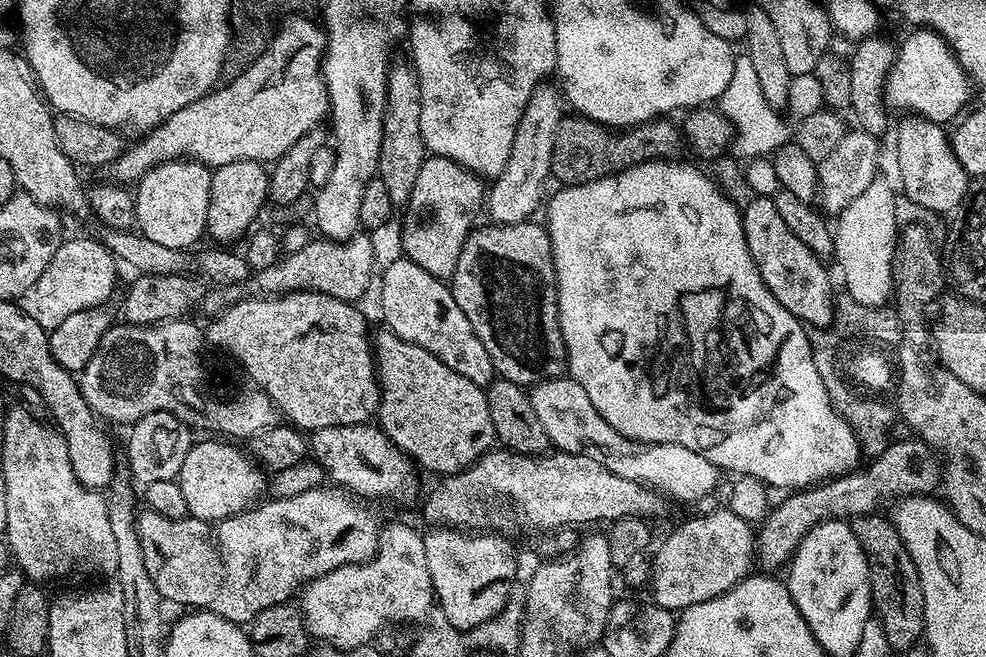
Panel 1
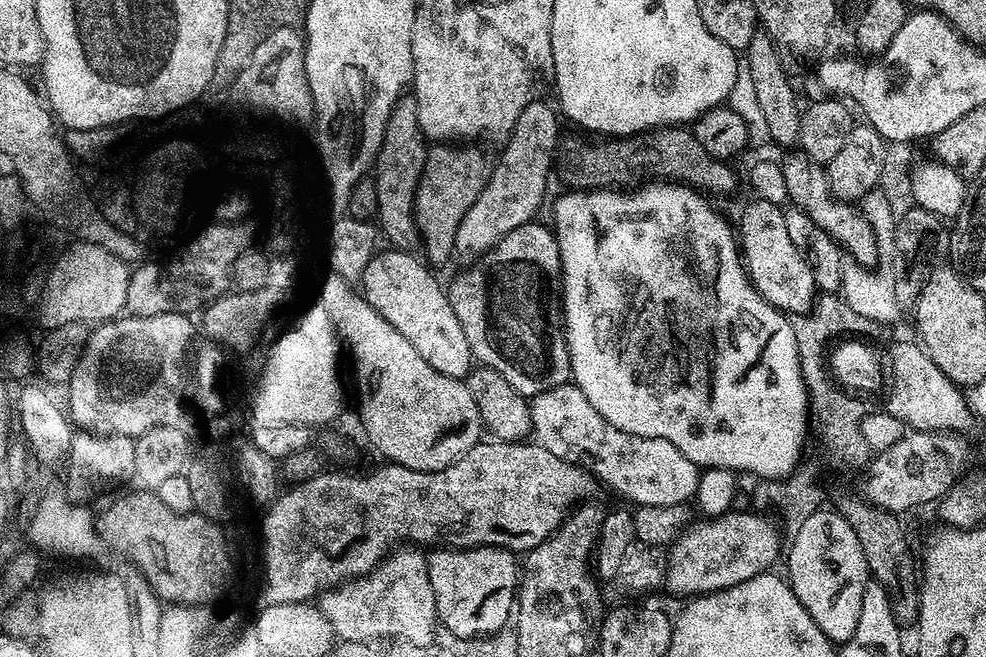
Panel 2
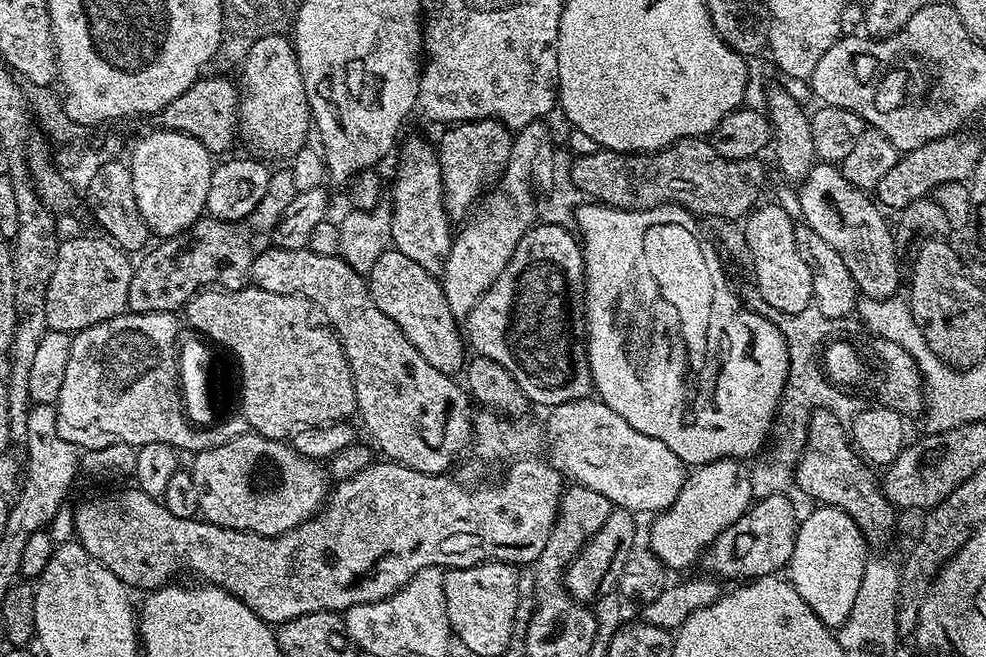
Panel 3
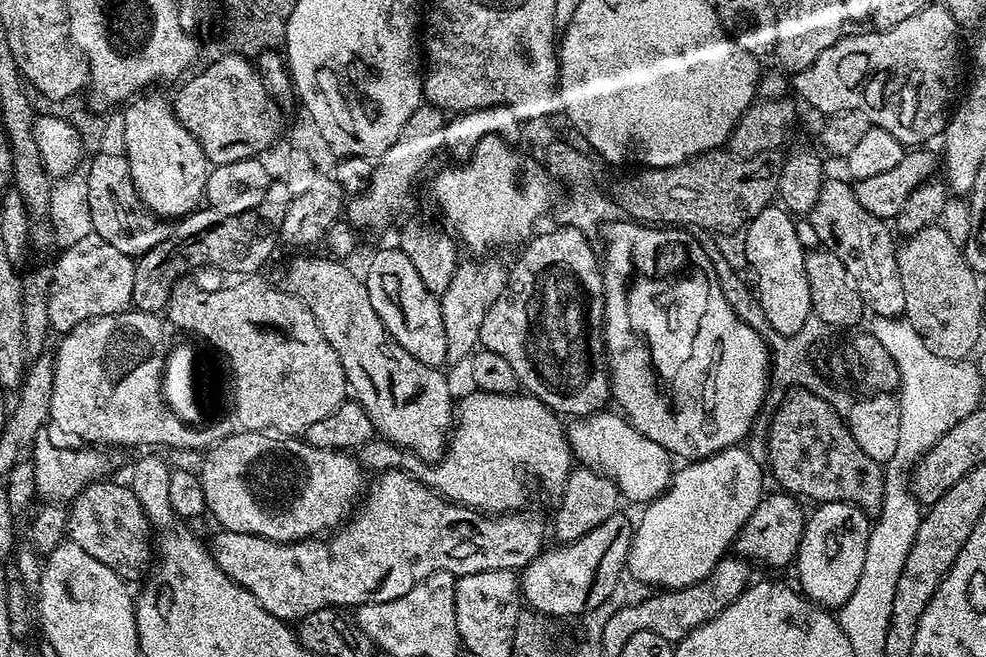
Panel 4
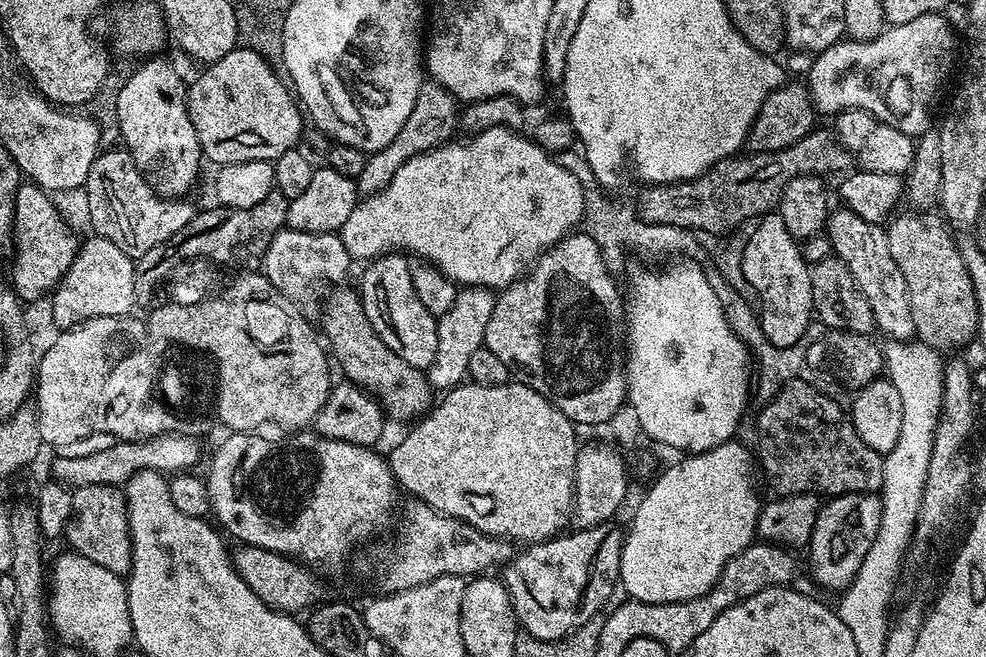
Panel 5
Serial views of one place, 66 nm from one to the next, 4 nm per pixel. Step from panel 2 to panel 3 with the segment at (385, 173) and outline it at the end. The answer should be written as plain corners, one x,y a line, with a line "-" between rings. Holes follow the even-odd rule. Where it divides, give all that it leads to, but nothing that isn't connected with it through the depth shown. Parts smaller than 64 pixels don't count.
412,136
399,145
400,165
396,168
396,181
390,184
392,205
392,242
395,251
406,254
418,262
422,270
433,274
444,271
444,263
452,249
454,228
451,228
448,211
444,208
444,183
440,177
440,160
435,147
420,136

